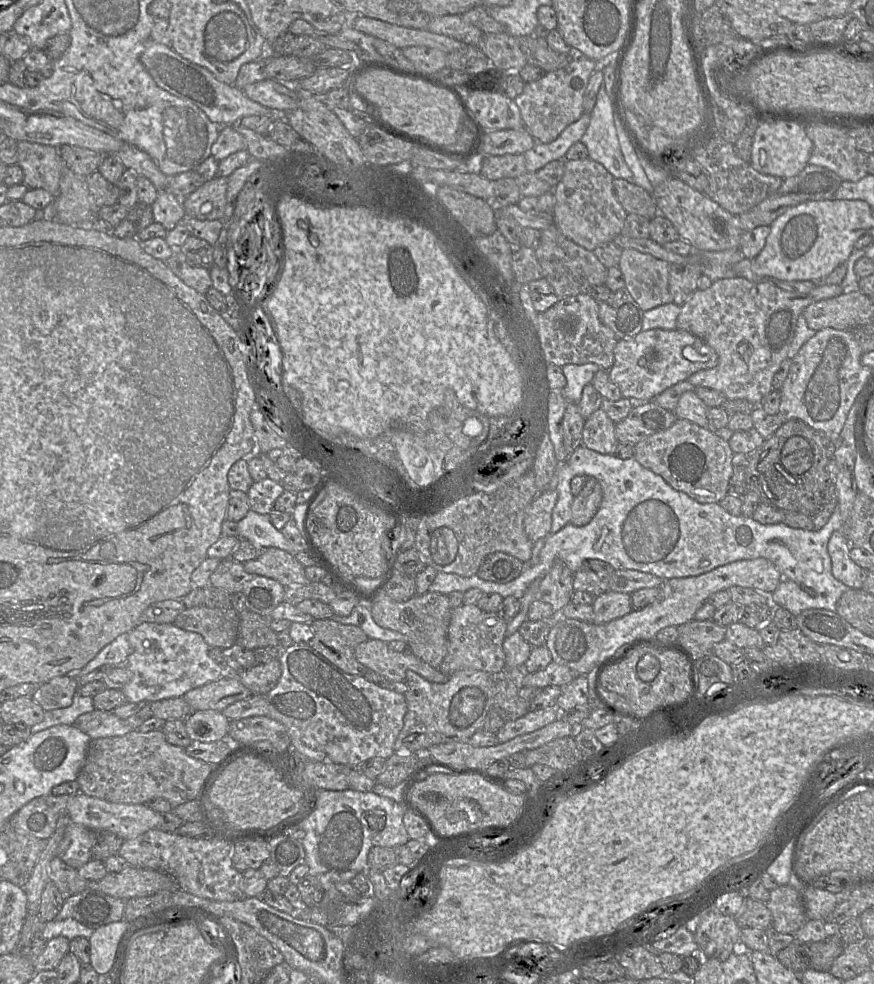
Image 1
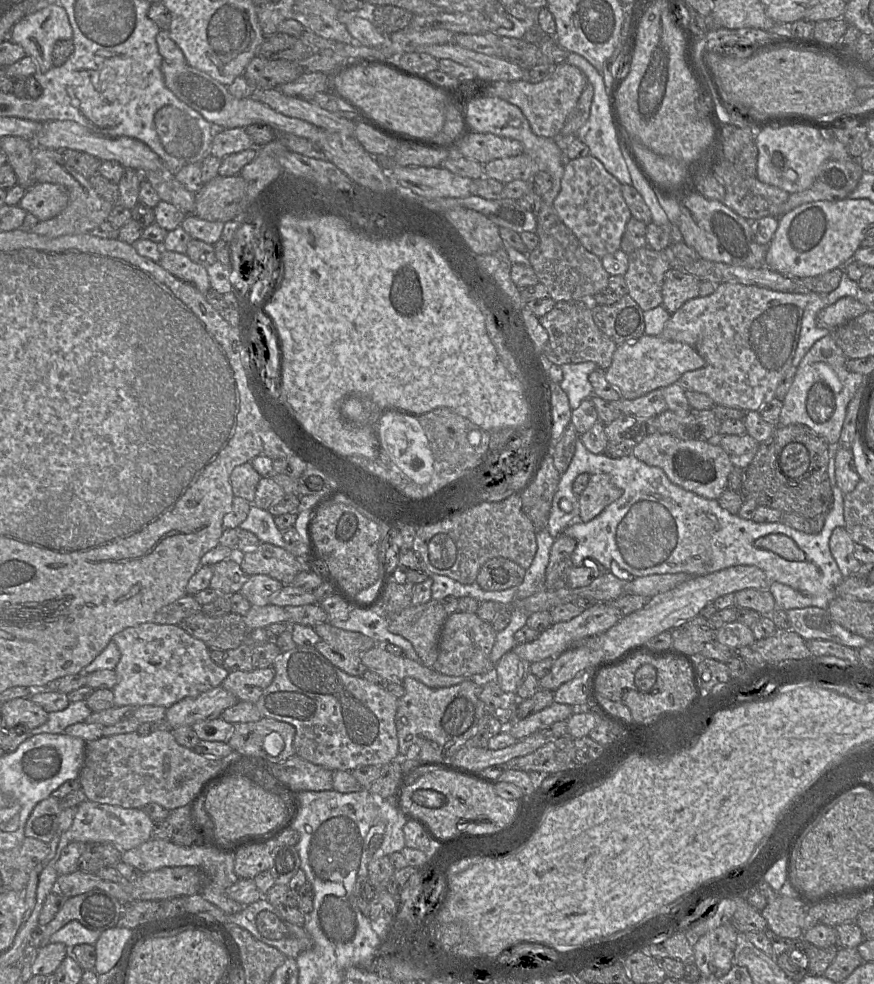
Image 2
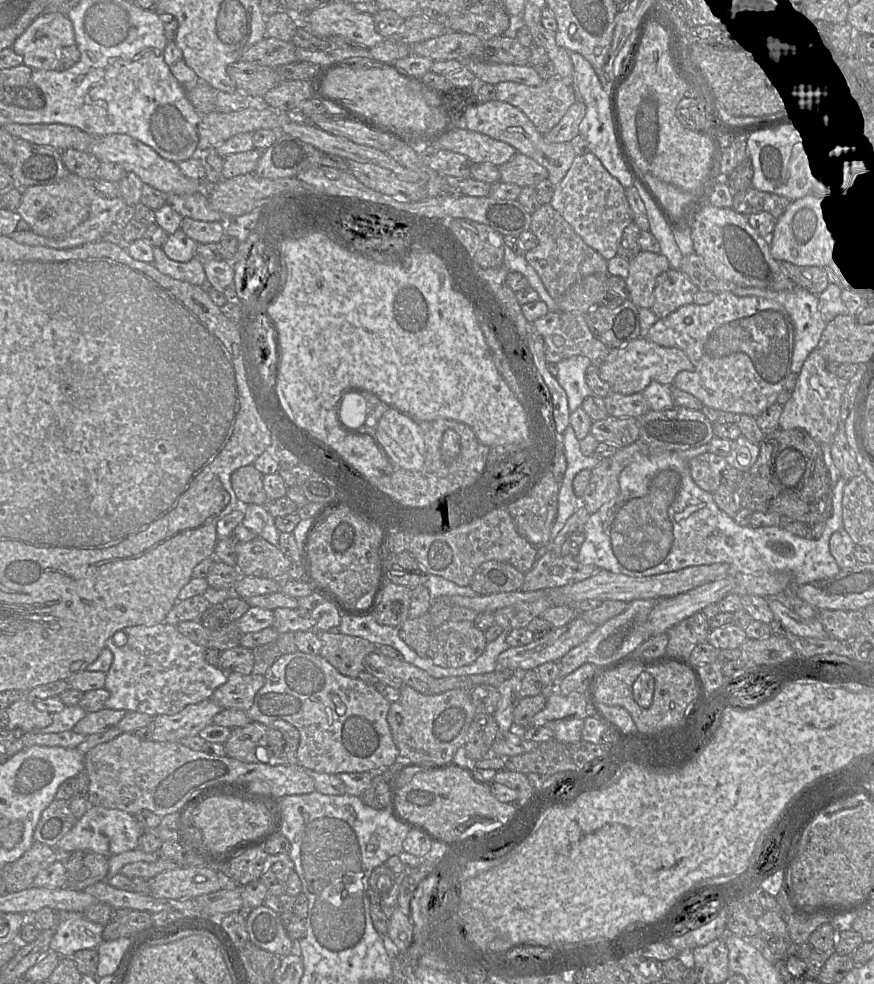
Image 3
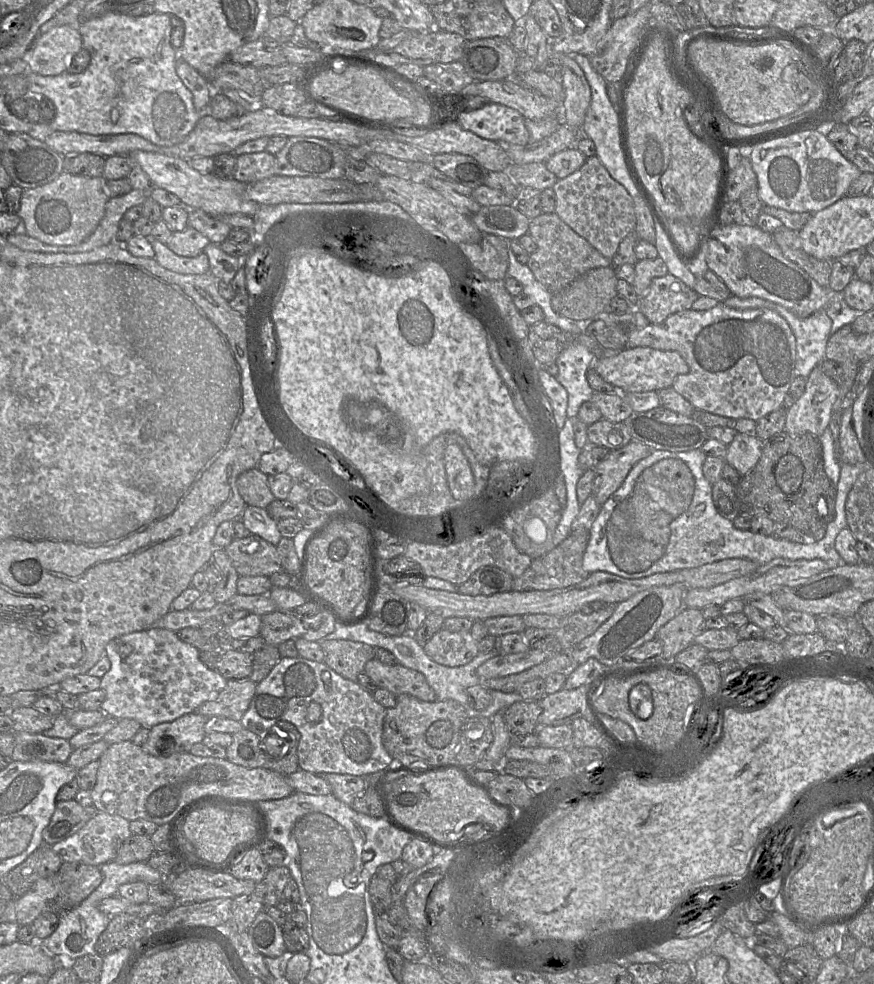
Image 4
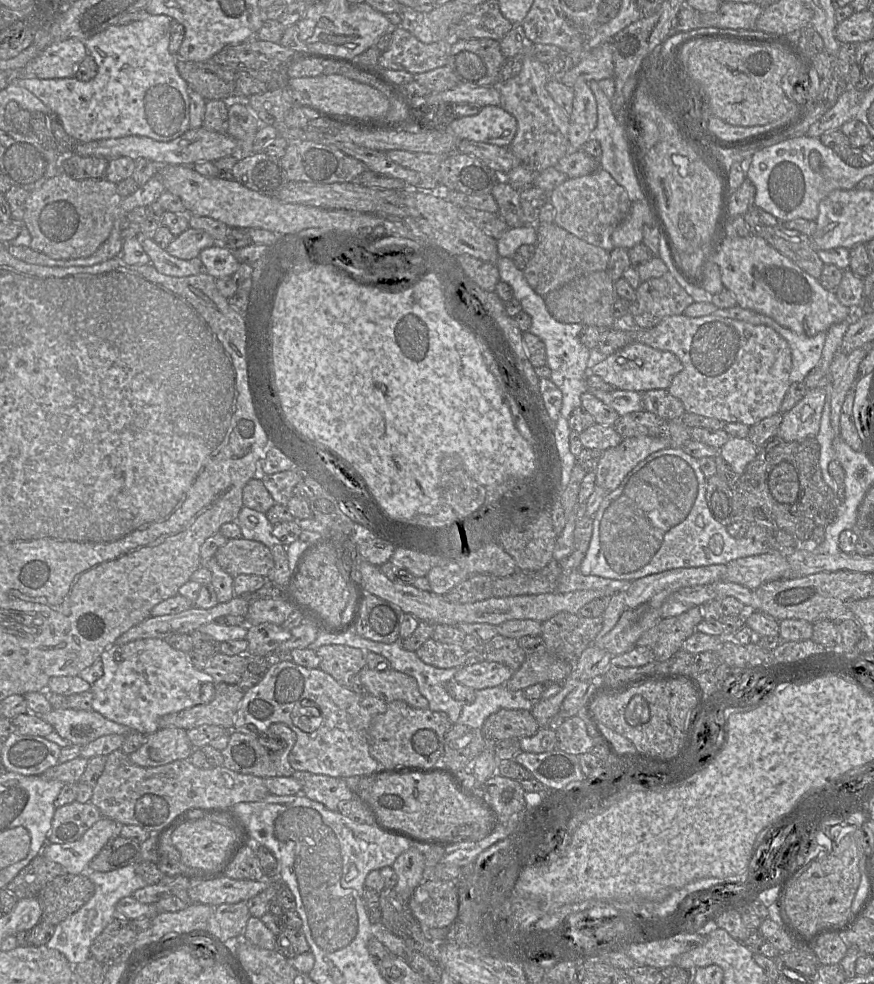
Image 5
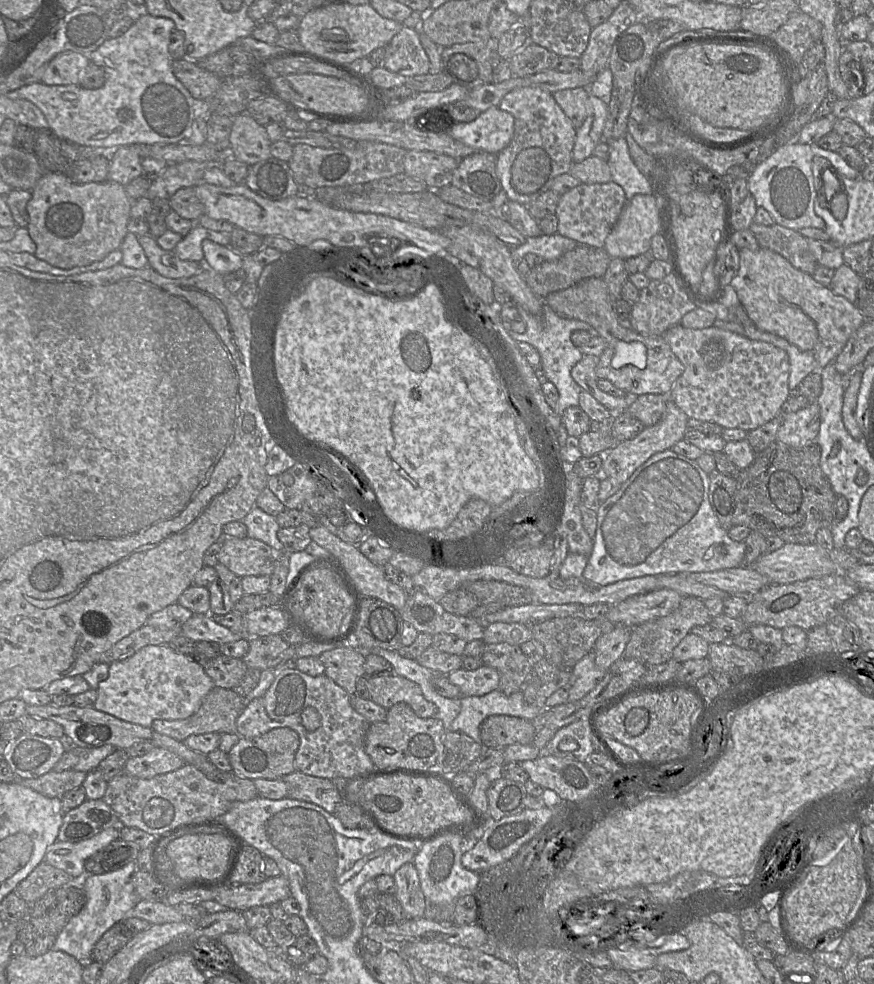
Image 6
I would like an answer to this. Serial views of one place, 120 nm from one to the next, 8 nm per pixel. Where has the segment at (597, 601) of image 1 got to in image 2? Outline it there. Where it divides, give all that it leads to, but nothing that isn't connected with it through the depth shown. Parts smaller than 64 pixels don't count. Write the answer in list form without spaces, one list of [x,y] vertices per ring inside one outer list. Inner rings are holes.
[[[596,602],[585,609],[580,615],[569,621],[554,623],[551,627],[541,632],[538,638],[525,644],[516,644],[513,652],[521,659],[534,663],[546,658],[557,658],[572,646],[580,644],[584,639],[600,634],[615,625],[622,614],[608,602]]]

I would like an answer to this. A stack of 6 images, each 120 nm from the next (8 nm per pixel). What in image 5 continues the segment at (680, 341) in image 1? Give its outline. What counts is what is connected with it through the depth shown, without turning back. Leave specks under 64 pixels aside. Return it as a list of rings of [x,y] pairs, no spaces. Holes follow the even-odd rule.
[[[632,343],[588,369],[588,376],[597,375],[616,389],[646,392],[668,389],[673,378],[683,370],[681,361],[669,351],[660,351],[642,343]]]

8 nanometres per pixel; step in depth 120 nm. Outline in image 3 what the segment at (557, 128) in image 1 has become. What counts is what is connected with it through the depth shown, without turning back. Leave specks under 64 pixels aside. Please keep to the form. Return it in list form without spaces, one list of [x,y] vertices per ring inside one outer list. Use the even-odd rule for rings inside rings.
[[[558,74],[544,80],[540,86],[527,86],[513,81],[505,81],[496,84],[495,89],[497,100],[507,102],[520,109],[543,135],[554,128],[570,106],[577,101],[573,84],[565,84]]]

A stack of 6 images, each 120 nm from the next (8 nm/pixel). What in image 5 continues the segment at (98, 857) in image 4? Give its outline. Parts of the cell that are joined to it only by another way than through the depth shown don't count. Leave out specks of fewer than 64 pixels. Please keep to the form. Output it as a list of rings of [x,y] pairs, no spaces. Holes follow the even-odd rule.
[[[102,817],[83,836],[65,844],[47,843],[41,854],[60,864],[69,874],[82,874],[89,870],[89,863],[112,838],[120,835],[123,825]]]

